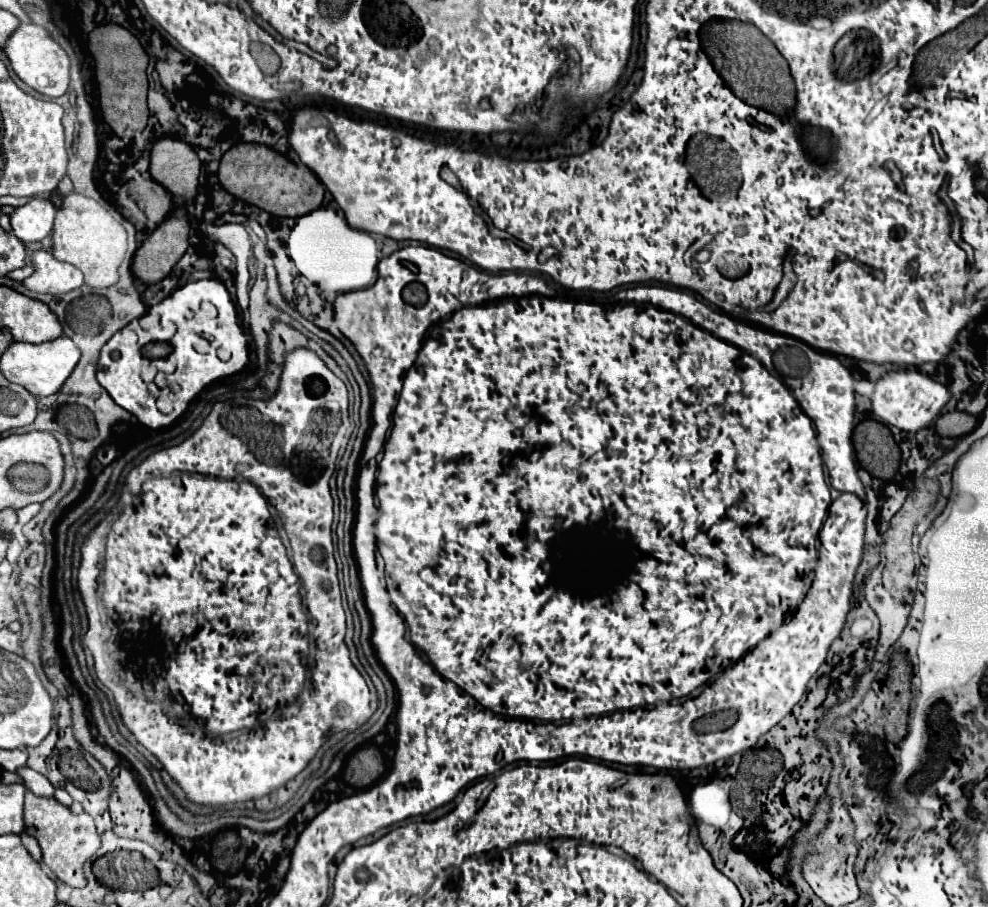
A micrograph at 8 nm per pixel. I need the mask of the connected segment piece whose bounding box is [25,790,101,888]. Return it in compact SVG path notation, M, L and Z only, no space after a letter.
M27 790L25 794L25 832L33 838L37 838L43 862L49 866L49 870L67 886L81 888L85 886L83 876L83 864L95 860L95 852L101 844L99 834L95 830L95 822L91 816L83 814L71 814L69 808L59 804L53 798L39 798L33 792Z

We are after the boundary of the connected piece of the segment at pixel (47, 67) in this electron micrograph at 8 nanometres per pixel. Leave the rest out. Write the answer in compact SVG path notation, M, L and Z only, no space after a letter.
M21 24L3 46L5 56L9 58L15 74L33 90L57 98L67 92L69 84L69 58L65 50L49 36L49 32L37 24Z

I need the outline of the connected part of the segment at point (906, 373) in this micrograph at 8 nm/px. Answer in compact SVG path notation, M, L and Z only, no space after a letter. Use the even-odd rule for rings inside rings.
M893 370L883 374L875 382L875 390L869 396L871 398L871 408L873 414L887 426L897 426L907 432L917 432L921 428L931 426L937 416L941 414L941 408L949 400L949 390L947 386L931 380L929 376L921 374L919 370Z

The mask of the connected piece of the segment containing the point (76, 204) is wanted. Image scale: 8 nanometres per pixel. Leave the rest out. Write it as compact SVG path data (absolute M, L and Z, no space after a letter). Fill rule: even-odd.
M71 190L67 196L63 196L63 204L55 212L51 238L53 258L81 270L85 284L93 288L107 288L117 282L117 268L127 250L127 232L99 202Z

